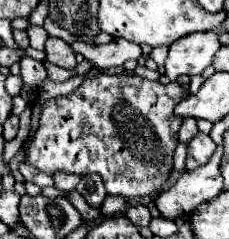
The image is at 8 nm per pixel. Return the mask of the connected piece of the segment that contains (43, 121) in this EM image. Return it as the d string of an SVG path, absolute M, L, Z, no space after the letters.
M128 73L90 77L68 95L44 99L38 129L32 141L24 143L24 163L48 175L58 171L100 173L108 195L148 197L172 173L172 153L178 145L176 131L182 123L174 115L174 105L186 95L188 89L178 83L162 85Z

